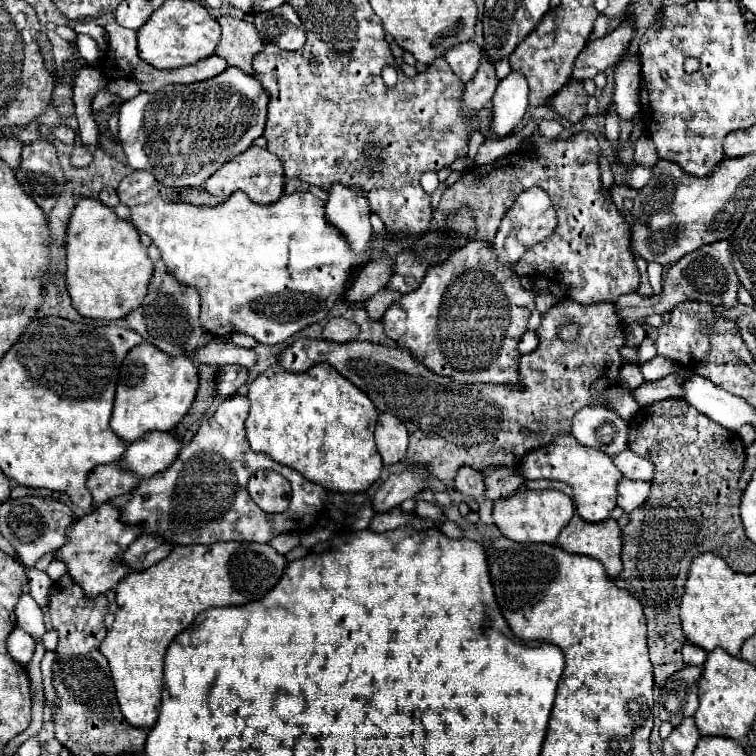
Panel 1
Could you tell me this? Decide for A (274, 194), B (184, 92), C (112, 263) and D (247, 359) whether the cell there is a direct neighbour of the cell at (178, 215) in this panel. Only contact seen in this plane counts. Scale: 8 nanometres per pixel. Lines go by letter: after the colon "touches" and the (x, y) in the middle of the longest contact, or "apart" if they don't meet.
A: touches (253, 200)
B: touches (149, 172)
C: touches (134, 226)
D: touches (220, 338)

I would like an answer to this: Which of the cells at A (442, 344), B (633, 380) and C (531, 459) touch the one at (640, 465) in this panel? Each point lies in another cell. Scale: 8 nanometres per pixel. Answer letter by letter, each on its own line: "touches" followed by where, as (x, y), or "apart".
A: apart
B: apart
C: touches (617, 467)

